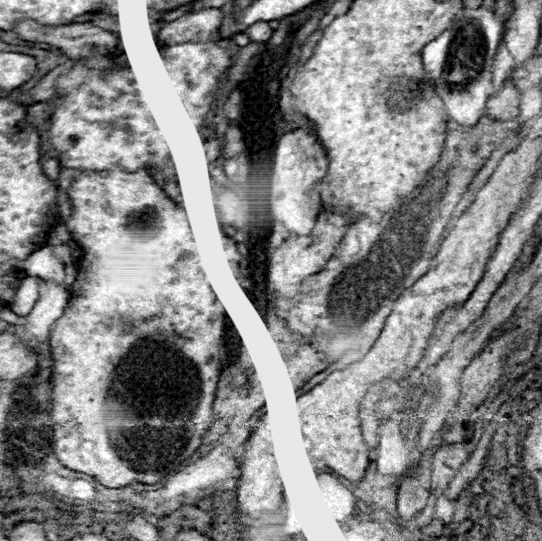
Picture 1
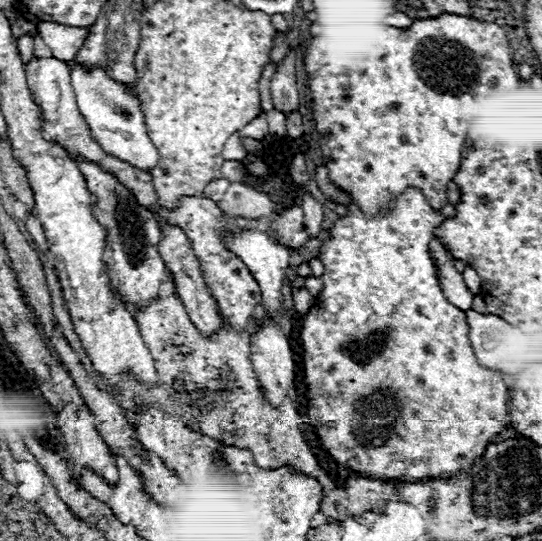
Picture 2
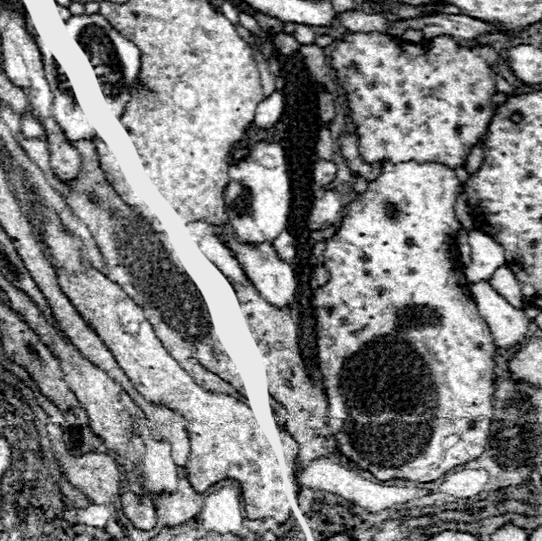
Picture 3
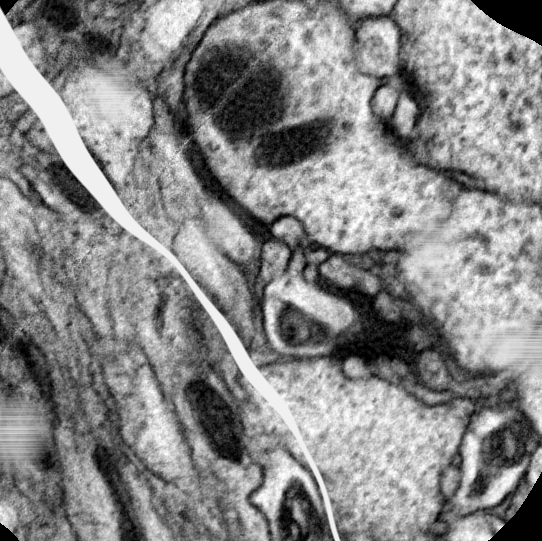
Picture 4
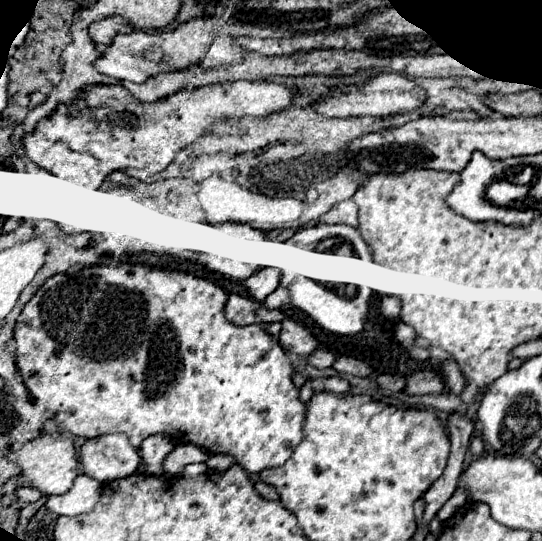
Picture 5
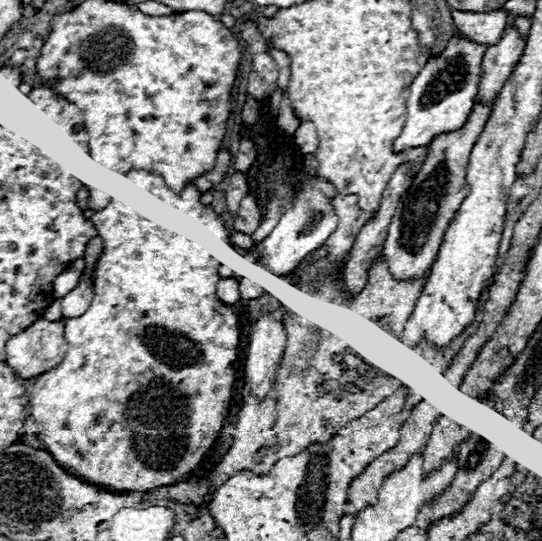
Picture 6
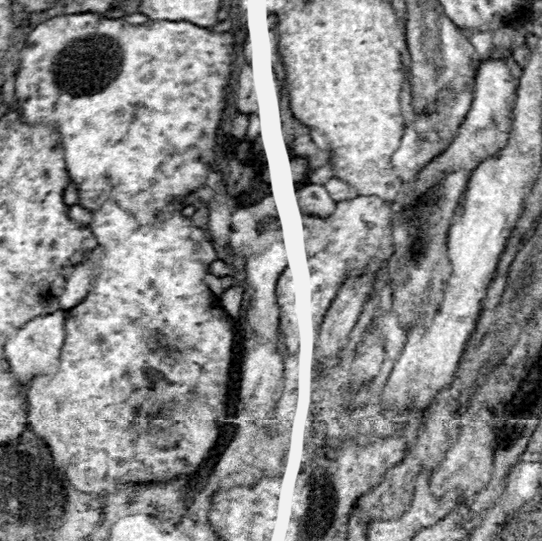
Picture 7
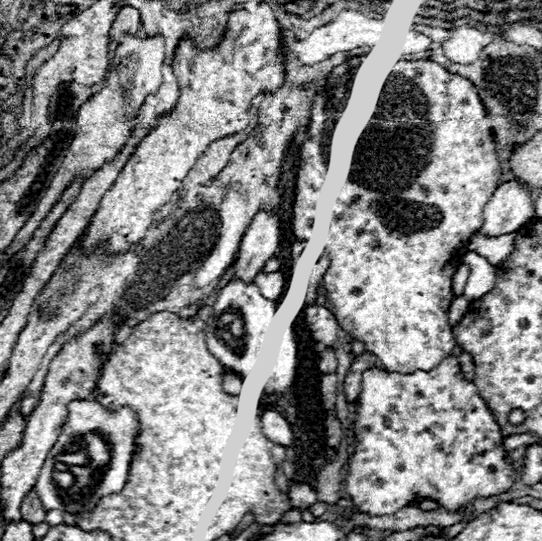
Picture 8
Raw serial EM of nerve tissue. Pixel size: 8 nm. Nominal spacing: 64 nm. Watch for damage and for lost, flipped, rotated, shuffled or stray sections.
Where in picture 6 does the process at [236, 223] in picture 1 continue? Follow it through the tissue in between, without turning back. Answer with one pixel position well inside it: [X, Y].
[250, 217]

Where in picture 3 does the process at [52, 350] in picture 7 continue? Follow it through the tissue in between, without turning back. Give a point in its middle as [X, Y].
[508, 326]

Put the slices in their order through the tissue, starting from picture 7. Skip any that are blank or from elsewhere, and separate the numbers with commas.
7, 2, 6, 4, 5, 8, 3, 1

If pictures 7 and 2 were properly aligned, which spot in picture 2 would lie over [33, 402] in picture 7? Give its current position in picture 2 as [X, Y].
[502, 402]

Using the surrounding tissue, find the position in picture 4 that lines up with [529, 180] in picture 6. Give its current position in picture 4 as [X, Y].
[162, 510]

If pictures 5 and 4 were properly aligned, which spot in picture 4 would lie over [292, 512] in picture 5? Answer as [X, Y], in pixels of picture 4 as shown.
[504, 196]

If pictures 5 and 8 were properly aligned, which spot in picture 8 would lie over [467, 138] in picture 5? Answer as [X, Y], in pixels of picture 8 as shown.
[60, 388]

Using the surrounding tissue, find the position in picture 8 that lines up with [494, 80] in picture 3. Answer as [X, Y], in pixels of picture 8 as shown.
[497, 453]

